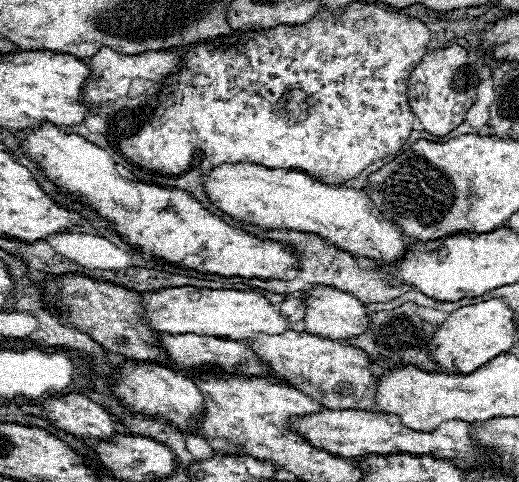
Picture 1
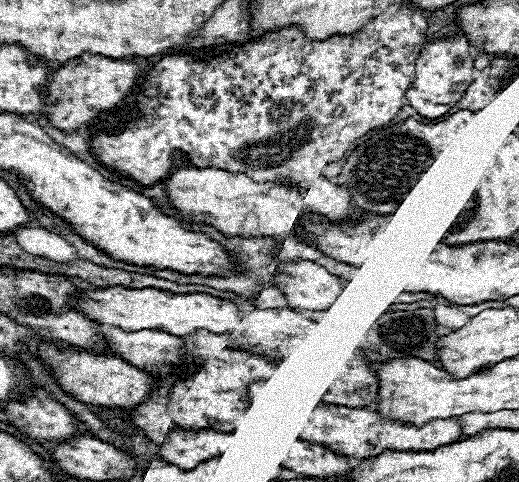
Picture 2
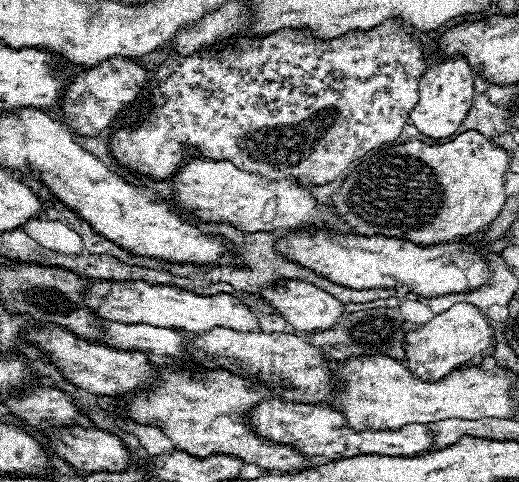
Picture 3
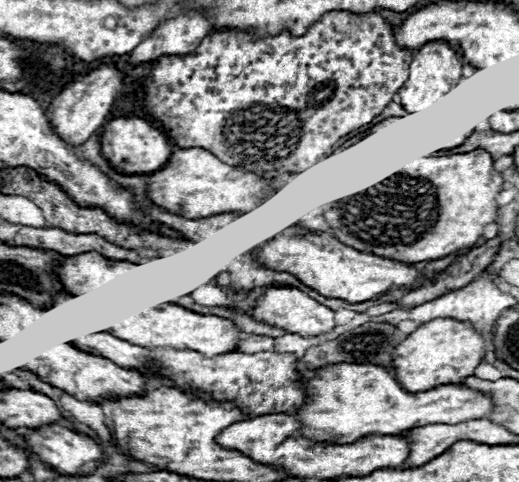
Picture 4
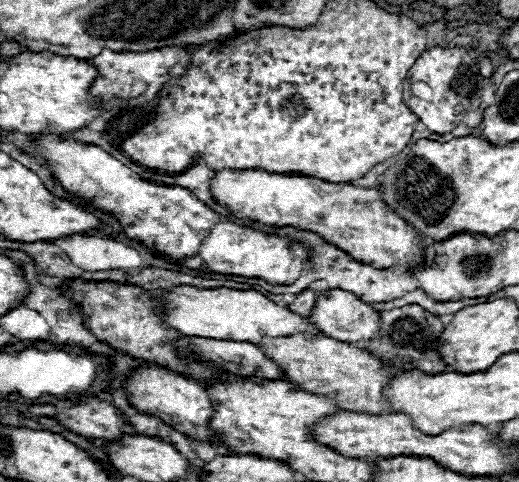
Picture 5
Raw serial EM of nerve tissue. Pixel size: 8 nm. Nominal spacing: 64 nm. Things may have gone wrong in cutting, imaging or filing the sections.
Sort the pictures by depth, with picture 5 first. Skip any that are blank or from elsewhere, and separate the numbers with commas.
5, 1, 2, 3, 4

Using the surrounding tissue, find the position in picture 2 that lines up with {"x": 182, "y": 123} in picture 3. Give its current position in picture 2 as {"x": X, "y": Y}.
{"x": 168, "y": 130}

